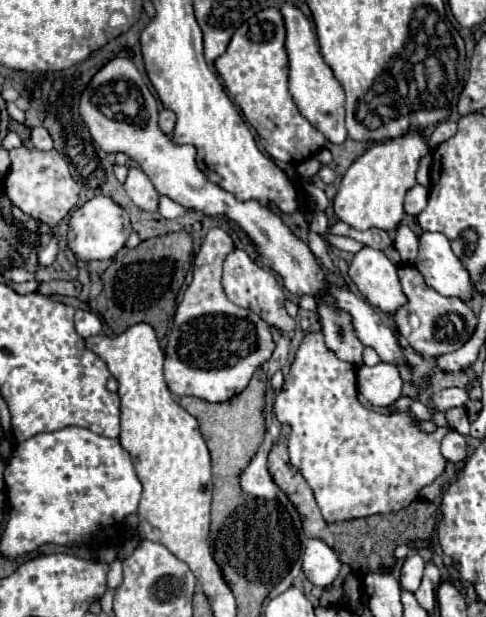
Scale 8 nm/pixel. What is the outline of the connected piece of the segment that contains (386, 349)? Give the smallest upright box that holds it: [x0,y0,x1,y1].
[330,284,406,364]

